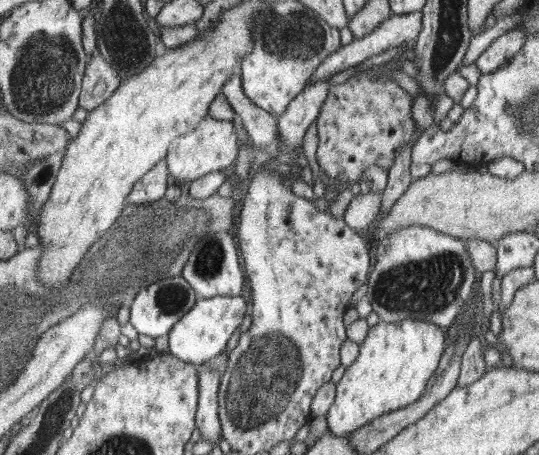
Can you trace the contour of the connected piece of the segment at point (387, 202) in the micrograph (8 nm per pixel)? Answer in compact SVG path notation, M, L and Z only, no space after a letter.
M417 140L404 148L399 158L395 160L388 170L388 182L382 192L382 202L380 206L379 216L377 218L382 221L396 204L396 200L406 192L414 180L411 177L410 163L411 163L411 148L415 146Z

